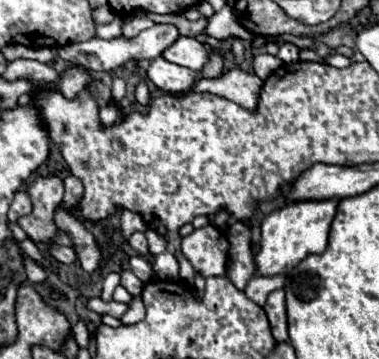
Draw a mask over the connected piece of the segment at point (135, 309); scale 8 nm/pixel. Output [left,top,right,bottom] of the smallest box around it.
[121,295,145,325]

